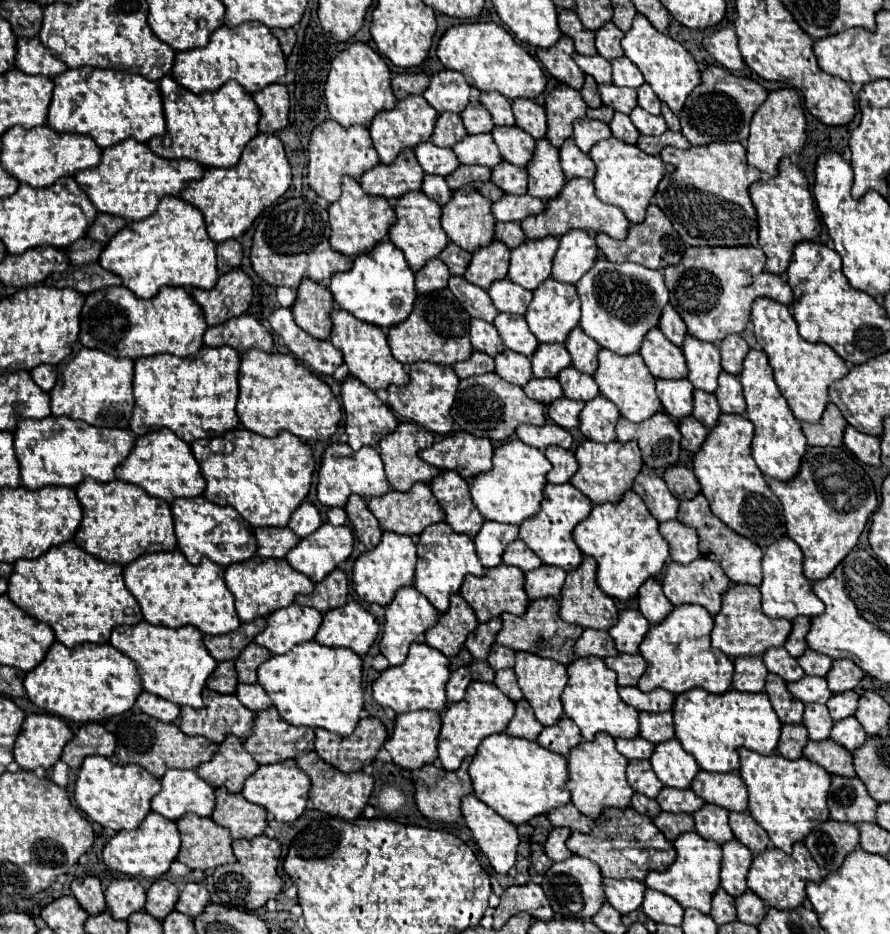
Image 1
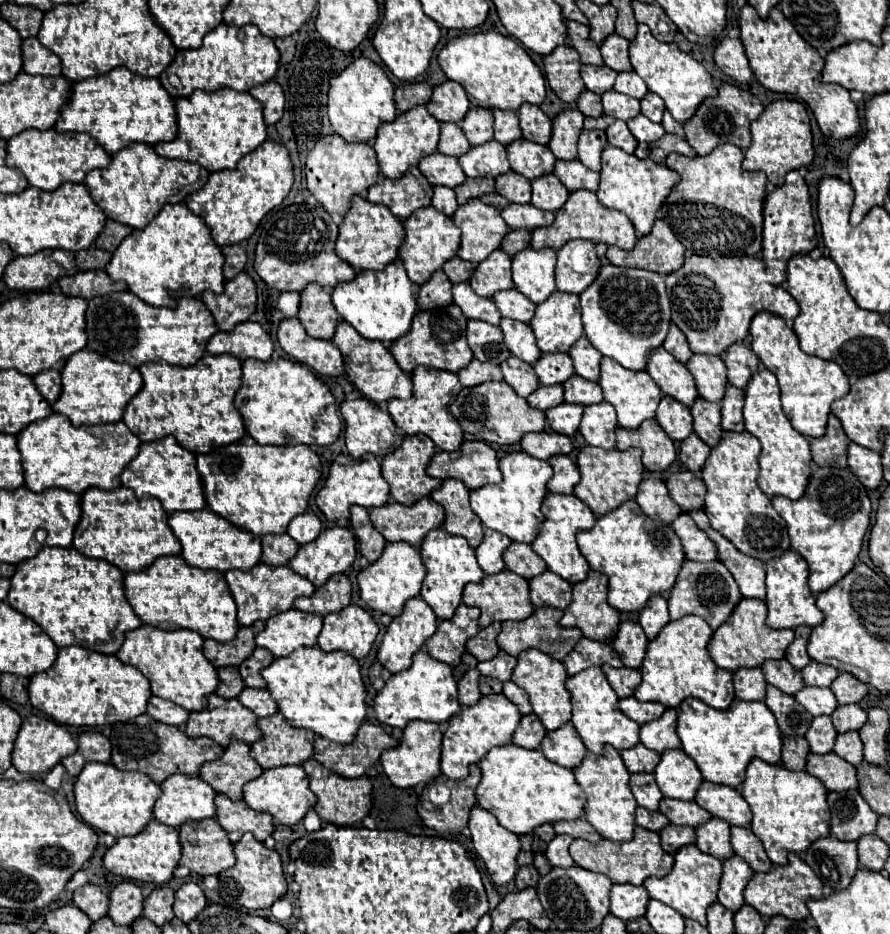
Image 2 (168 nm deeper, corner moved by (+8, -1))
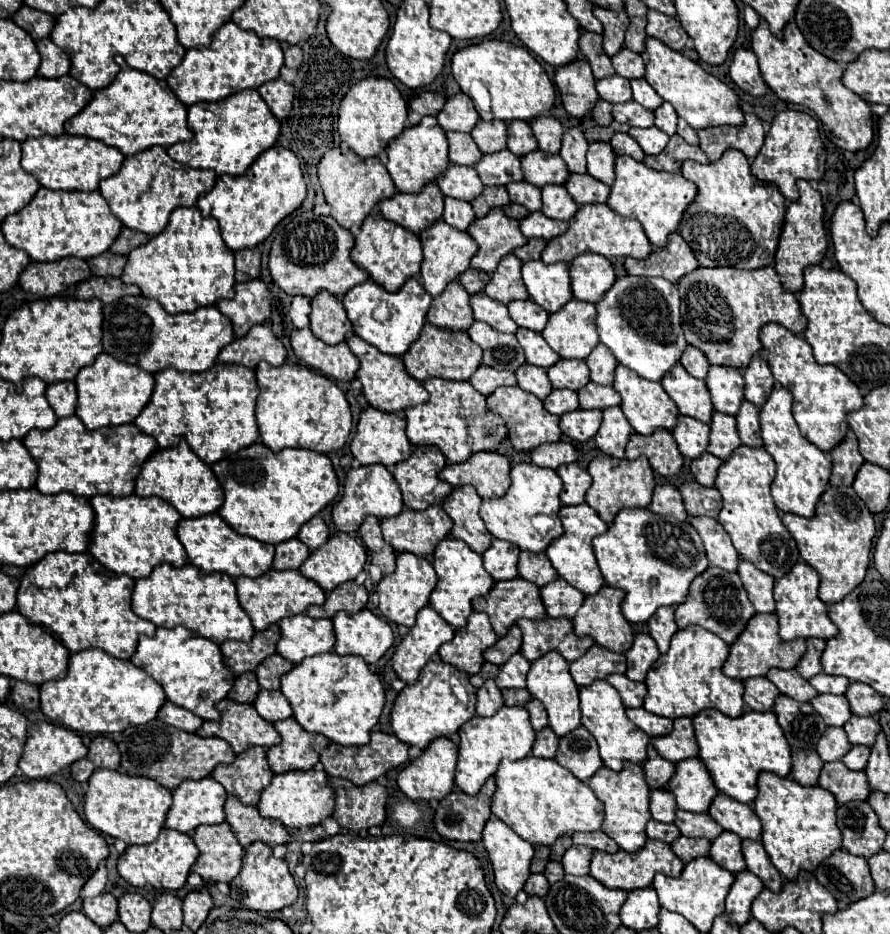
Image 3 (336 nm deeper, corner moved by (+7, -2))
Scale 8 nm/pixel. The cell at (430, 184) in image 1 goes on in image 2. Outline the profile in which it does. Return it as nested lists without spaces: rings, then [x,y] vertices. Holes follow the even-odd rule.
[[[434,186],[434,196],[432,196],[432,206],[440,212],[444,212],[446,216],[452,216],[454,210],[458,208],[454,190],[448,190],[446,186]]]

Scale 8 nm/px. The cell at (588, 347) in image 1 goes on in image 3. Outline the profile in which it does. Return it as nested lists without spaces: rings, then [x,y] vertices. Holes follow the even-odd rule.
[[[597,345],[587,357],[587,365],[591,369],[591,381],[599,385],[613,385],[613,371],[617,367],[617,359],[605,345]]]

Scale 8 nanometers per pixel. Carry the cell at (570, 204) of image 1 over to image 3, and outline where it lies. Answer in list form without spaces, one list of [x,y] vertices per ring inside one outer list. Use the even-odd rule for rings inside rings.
[[[585,205],[579,207],[577,215],[569,221],[569,231],[553,241],[549,241],[547,249],[543,251],[545,263],[571,263],[577,255],[583,253],[597,253],[603,257],[635,257],[635,259],[647,259],[653,251],[653,245],[649,239],[645,239],[643,227],[635,219],[625,219],[611,211],[607,205]]]

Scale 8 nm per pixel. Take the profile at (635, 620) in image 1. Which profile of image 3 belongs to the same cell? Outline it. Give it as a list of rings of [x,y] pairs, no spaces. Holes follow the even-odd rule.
[[[635,635],[633,647],[625,653],[629,669],[627,677],[631,681],[645,681],[645,675],[649,673],[649,667],[655,665],[655,661],[661,657],[657,643],[649,635]]]

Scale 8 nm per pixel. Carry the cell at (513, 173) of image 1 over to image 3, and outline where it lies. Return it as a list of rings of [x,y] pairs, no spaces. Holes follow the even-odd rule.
[[[527,181],[509,183],[507,191],[509,191],[509,197],[511,197],[513,203],[525,205],[529,211],[539,211],[543,207],[543,203],[541,203],[541,189],[529,185]]]

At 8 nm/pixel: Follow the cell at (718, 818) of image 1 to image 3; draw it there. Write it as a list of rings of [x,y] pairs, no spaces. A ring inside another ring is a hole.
[[[721,833],[713,843],[711,843],[711,853],[709,857],[723,869],[727,869],[729,873],[737,875],[741,871],[745,871],[745,861],[743,861],[743,853],[741,853],[741,837],[735,833]]]

